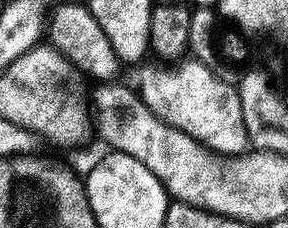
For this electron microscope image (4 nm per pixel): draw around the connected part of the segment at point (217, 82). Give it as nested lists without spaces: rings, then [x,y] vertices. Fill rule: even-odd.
[[[194,60],[163,69],[167,70],[145,71],[139,78],[139,86],[137,85],[143,102],[156,117],[165,125],[187,133],[221,156],[240,155],[248,149],[249,139],[243,109],[238,89],[234,85],[222,82],[212,67],[202,66]]]

